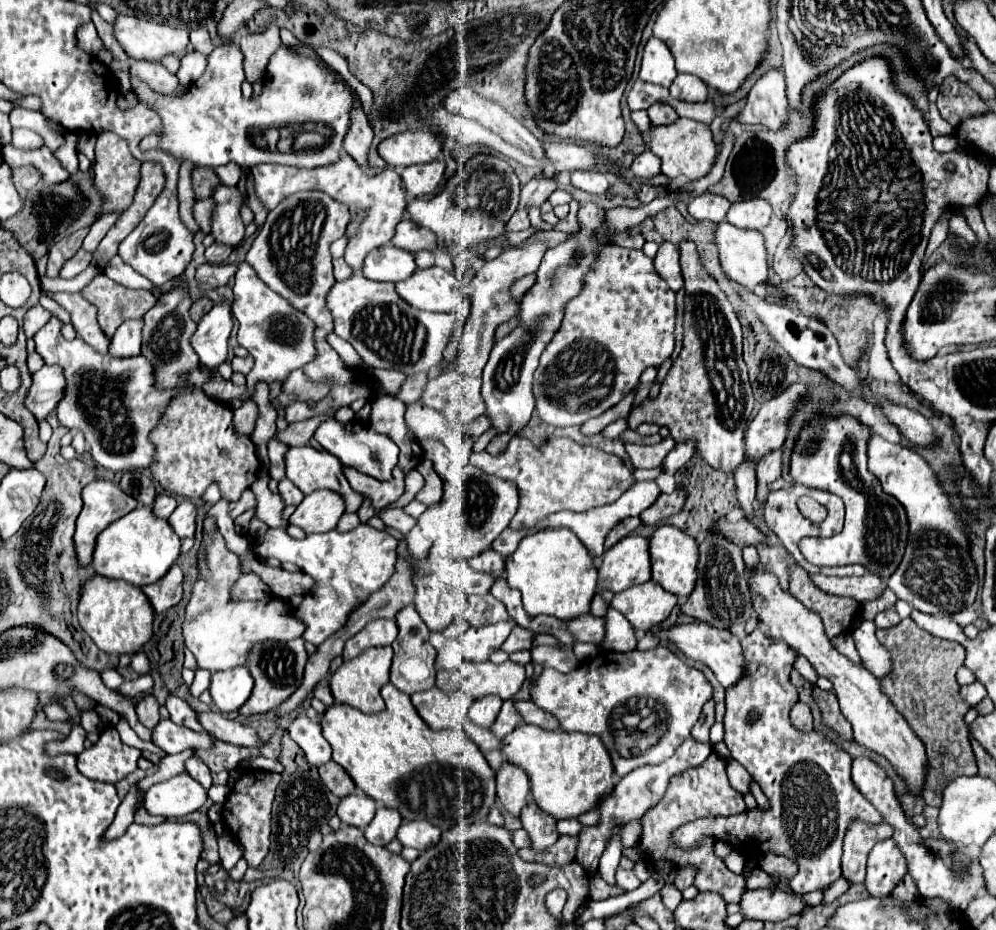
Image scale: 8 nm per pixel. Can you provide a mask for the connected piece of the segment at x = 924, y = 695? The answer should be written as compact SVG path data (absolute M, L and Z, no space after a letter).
M905 618L897 628L887 628L887 630L877 630L877 640L891 652L891 660L893 660L893 672L891 676L881 680L881 690L889 696L889 700L893 702L893 706L897 708L897 712L907 720L907 724L913 728L913 732L923 740L925 750L927 750L927 776L925 776L925 788L923 788L923 800L927 806L937 806L939 808L939 798L935 788L947 780L943 780L943 750L945 746L959 746L961 754L957 758L957 768L953 772L951 778L955 776L975 776L977 774L977 762L975 762L975 754L971 750L969 738L967 738L967 724L963 720L965 712L971 708L959 694L959 684L955 680L955 672L963 666L965 660L965 650L961 648L961 644L951 642L951 640L941 640L931 636L929 632L925 632L923 628L919 628L911 618Z

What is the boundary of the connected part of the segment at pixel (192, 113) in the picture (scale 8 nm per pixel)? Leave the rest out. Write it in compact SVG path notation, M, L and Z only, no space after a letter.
M225 40L209 54L205 74L195 84L191 84L191 88L187 88L183 96L161 96L153 92L143 80L131 76L133 94L137 96L137 100L149 104L149 108L155 108L163 122L163 132L141 140L141 148L161 148L165 152L171 152L179 160L193 160L195 166L221 166L235 162L241 168L253 168L255 164L275 162L299 168L317 168L339 162L343 138L347 134L351 122L349 116L357 96L345 88L343 78L329 64L319 58L295 54L287 46L281 46L267 64L267 76L263 80L263 92L259 96L245 100L241 96L241 84L243 52L235 40Z

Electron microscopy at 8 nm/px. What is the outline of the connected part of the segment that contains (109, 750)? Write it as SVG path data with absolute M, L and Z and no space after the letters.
M109 726L101 732L97 744L77 756L77 768L83 776L91 780L115 784L133 770L137 770L139 758L141 750L123 744L119 732Z

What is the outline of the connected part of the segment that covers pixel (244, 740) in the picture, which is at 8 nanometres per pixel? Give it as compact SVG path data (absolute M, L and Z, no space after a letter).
M199 712L199 722L211 738L245 748L259 748L265 742L259 740L255 728L245 726L239 718L225 718L219 712Z

